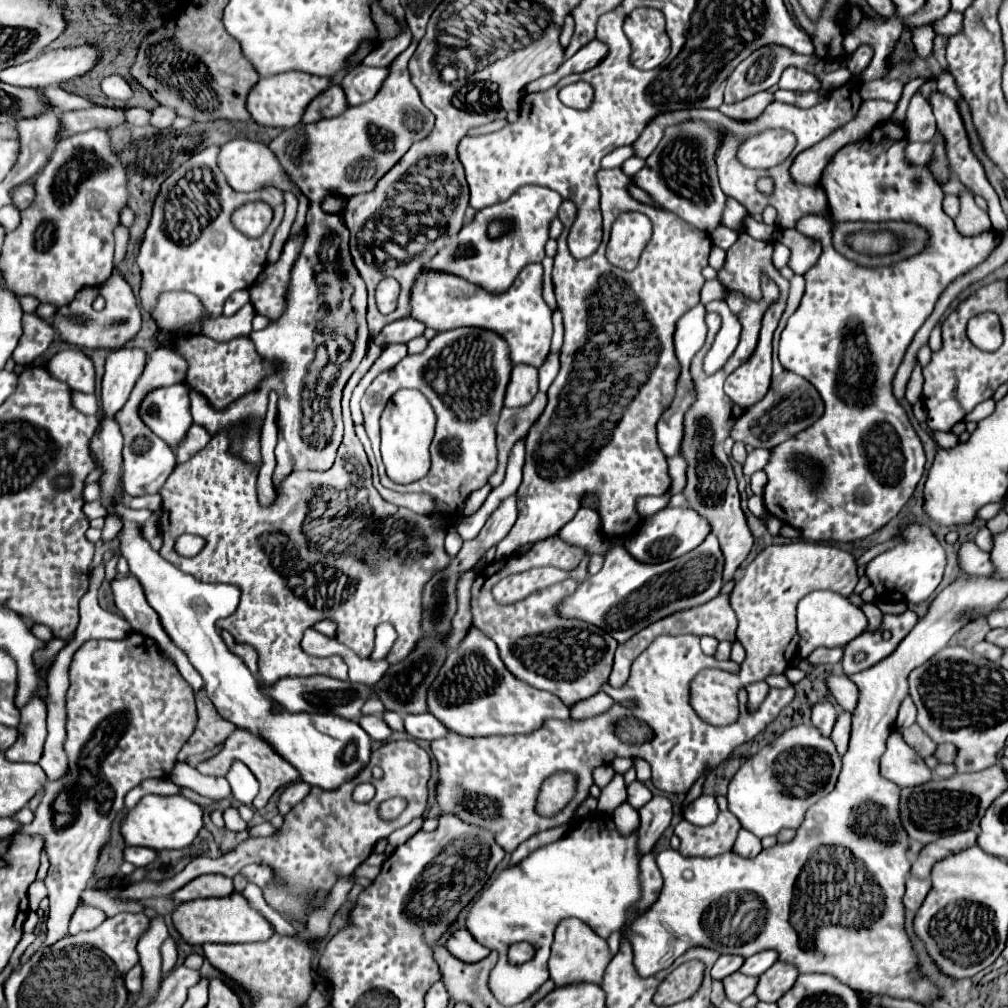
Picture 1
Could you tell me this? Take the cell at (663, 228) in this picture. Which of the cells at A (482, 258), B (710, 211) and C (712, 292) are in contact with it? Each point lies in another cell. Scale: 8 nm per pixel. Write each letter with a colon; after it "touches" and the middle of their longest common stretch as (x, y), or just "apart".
A: touches (558, 208)
B: touches (685, 221)
C: touches (700, 291)

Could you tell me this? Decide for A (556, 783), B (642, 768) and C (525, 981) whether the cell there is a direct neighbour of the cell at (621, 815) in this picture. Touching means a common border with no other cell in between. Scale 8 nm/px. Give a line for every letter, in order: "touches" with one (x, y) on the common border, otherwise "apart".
A: apart
B: apart
C: touches (618, 828)

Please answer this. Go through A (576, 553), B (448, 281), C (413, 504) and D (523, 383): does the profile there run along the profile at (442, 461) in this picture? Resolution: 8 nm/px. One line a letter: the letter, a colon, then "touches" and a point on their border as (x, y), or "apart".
A: apart
B: touches (484, 329)
C: touches (411, 492)
D: touches (506, 387)

